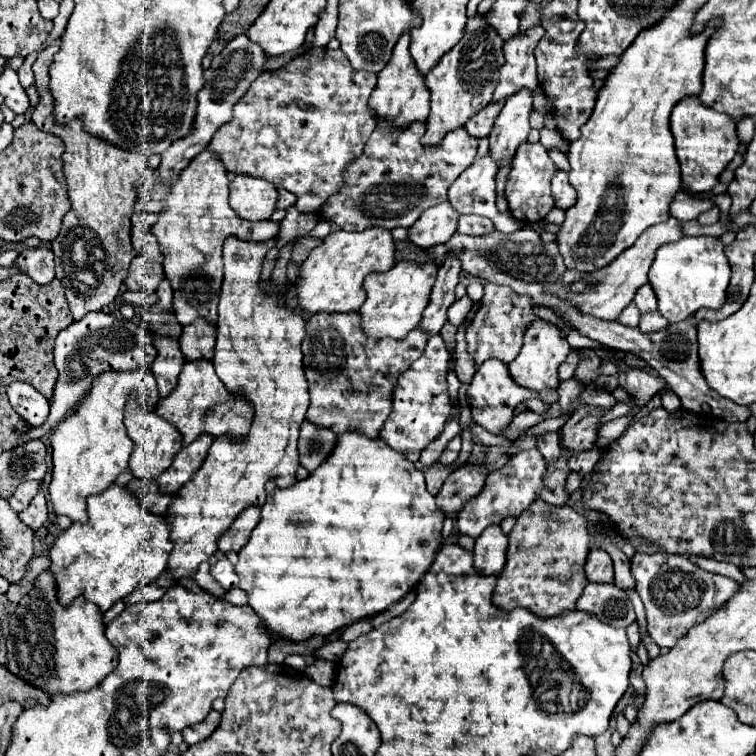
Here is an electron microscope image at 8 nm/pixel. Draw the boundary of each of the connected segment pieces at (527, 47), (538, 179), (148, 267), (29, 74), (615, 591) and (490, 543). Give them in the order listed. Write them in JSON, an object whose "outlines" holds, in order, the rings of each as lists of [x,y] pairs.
{"outlines":[[[[541,23],[529,27],[523,33],[513,35],[505,47],[505,65],[501,67],[501,79],[497,85],[497,91],[493,93],[493,99],[507,99],[509,95],[517,93],[519,89],[527,87],[535,91],[539,87],[537,73],[535,73],[535,45],[545,35],[545,29]]],[[[525,141],[525,143],[519,145],[519,149],[513,157],[513,169],[509,173],[507,187],[505,187],[505,195],[507,195],[507,201],[509,201],[509,213],[517,221],[537,223],[555,207],[555,199],[551,195],[553,171],[557,171],[557,167],[555,167],[551,157],[547,155],[547,149],[541,143]]],[[[137,255],[131,261],[129,273],[125,277],[125,287],[129,291],[155,291],[157,285],[161,283],[161,279],[163,279],[161,265]]],[[[31,53],[31,55],[27,55],[25,57],[25,63],[19,67],[19,71],[17,71],[17,75],[19,75],[19,81],[21,81],[21,87],[23,89],[27,89],[27,87],[31,87],[33,85],[33,63],[35,63],[35,59],[37,59],[37,53]]],[[[589,583],[577,601],[577,609],[597,615],[611,627],[627,627],[635,621],[635,611],[625,595],[615,583]]],[[[493,523],[487,527],[477,539],[475,539],[475,569],[481,575],[495,573],[499,575],[503,565],[505,565],[505,555],[507,555],[507,537],[501,531],[501,525]]]]}

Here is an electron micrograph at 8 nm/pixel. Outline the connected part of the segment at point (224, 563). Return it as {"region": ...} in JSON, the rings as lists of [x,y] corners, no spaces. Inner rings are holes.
{"region":[[[227,557],[219,559],[219,561],[211,567],[211,575],[213,575],[213,579],[215,579],[223,589],[231,589],[231,587],[237,587],[237,585],[239,585],[239,575],[235,573],[235,567],[233,567],[233,563],[231,563]]]}

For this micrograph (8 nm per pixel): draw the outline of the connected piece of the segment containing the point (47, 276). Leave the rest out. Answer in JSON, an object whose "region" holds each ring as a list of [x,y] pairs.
{"region":[[[45,247],[27,249],[17,257],[15,265],[39,285],[51,283],[55,279],[55,271],[53,271],[55,263],[53,263],[53,251],[51,249],[45,249]]]}

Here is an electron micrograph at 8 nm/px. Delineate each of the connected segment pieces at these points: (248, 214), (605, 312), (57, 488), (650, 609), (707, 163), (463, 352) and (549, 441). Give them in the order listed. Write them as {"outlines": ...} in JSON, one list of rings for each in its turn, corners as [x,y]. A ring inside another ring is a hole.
{"outlines":[[[[235,175],[231,181],[231,207],[235,213],[249,221],[269,219],[275,211],[277,201],[277,187],[273,183],[251,177],[251,175]]],[[[669,217],[665,223],[659,223],[655,227],[649,227],[639,239],[637,243],[633,243],[629,249],[625,249],[619,257],[615,257],[607,267],[593,271],[593,273],[579,273],[579,271],[565,271],[561,281],[557,281],[555,285],[549,287],[549,291],[553,291],[557,297],[561,299],[569,299],[577,305],[577,309],[581,313],[587,315],[595,315],[599,319],[607,319],[613,321],[619,317],[619,313],[633,301],[635,291],[647,283],[647,273],[649,267],[653,263],[655,251],[665,245],[671,243],[675,239],[681,239],[683,235],[683,227],[681,221],[675,217]]],[[[149,367],[121,373],[107,371],[95,379],[93,389],[79,403],[77,411],[59,423],[53,431],[49,439],[53,447],[53,481],[49,485],[49,499],[53,501],[57,515],[65,515],[75,523],[87,523],[87,495],[101,493],[105,487],[109,487],[109,483],[117,479],[119,473],[129,467],[135,443],[125,431],[123,411],[127,395],[133,389],[139,391],[139,395],[145,395],[149,403],[159,401],[153,371]]],[[[635,555],[631,559],[631,573],[635,577],[635,591],[641,595],[647,613],[647,629],[653,641],[659,647],[675,647],[677,641],[697,623],[711,617],[717,609],[721,609],[737,591],[739,583],[699,569],[695,563],[677,557],[677,567],[671,567],[669,555]]],[[[697,97],[681,99],[671,111],[671,133],[675,137],[677,159],[681,165],[681,177],[687,191],[701,193],[709,191],[717,185],[719,173],[727,167],[727,163],[735,157],[739,147],[737,125],[727,113],[713,111]]],[[[459,327],[457,331],[457,345],[455,345],[455,371],[461,383],[469,383],[473,379],[473,373],[477,369],[475,359],[467,353],[467,343],[465,343],[465,327]]],[[[545,433],[539,439],[539,451],[547,463],[555,463],[561,455],[561,445],[557,443],[557,439],[559,439],[557,433]]]]}

